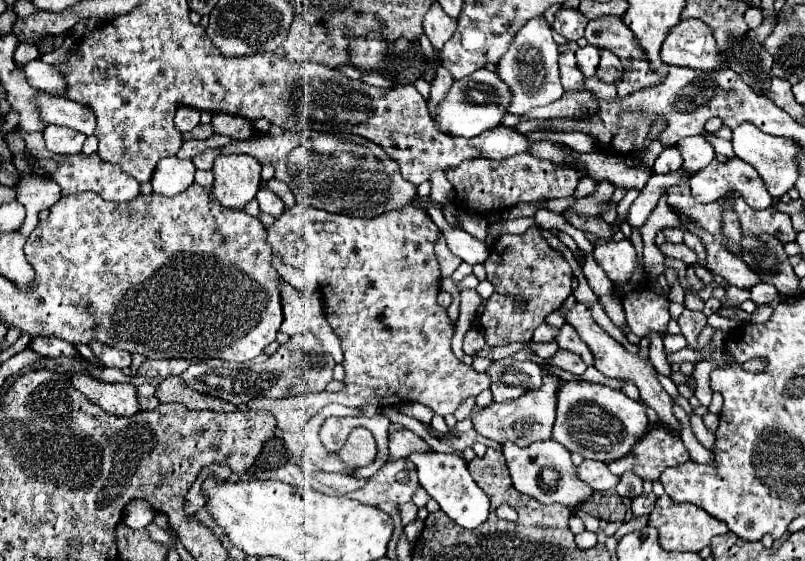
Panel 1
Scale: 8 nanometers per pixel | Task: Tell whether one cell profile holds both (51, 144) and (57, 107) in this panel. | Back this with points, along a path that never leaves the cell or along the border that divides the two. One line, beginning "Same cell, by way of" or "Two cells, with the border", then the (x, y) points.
Two cells, with the border (45, 125), (57, 124), (60, 126), (67, 126), (68, 128), (72, 128), (72, 130), (77, 130), (78, 132), (85, 134), (87, 137)

